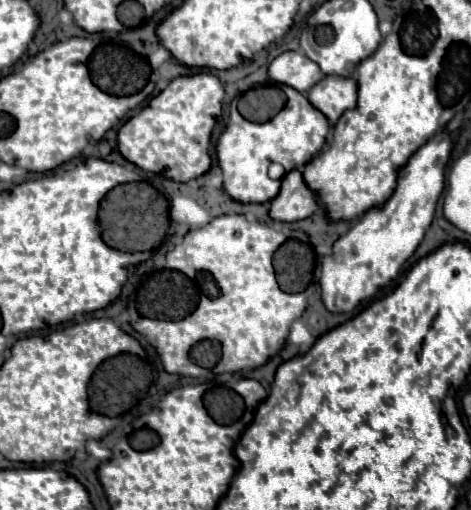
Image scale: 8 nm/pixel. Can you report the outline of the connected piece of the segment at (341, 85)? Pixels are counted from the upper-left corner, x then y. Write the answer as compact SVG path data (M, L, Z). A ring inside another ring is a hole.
M324 77L308 91L308 101L334 125L346 109L356 107L358 85L352 77Z

